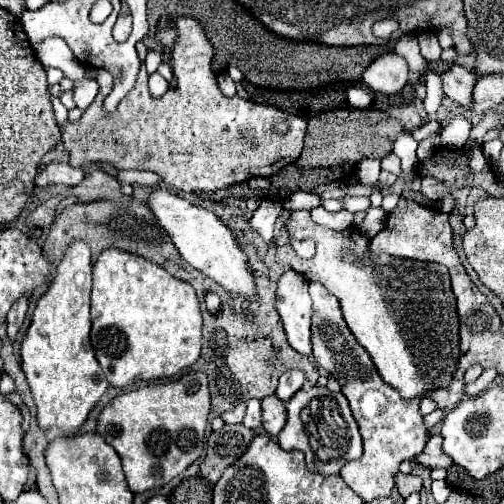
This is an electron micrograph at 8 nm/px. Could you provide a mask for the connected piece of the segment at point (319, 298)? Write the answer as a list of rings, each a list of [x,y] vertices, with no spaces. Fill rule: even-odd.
[[[311,282],[309,294],[313,300],[313,358],[341,384],[341,392],[349,400],[353,418],[357,420],[363,436],[363,456],[359,460],[347,462],[341,468],[341,478],[357,496],[363,498],[363,502],[387,498],[395,486],[393,476],[399,472],[399,464],[403,460],[413,460],[423,450],[429,436],[427,428],[423,426],[423,416],[419,414],[419,400],[405,402],[399,392],[391,390],[391,386],[381,380],[375,364],[371,362],[371,356],[359,346],[359,342],[355,342],[355,336],[347,328],[339,300],[327,292],[325,286]]]

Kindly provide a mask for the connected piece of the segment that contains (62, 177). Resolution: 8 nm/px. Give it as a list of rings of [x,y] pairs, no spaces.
[[[53,162],[49,166],[45,166],[37,178],[35,178],[35,188],[47,188],[53,184],[63,184],[63,186],[77,186],[83,180],[83,170],[81,168],[73,168],[69,164],[63,162]]]

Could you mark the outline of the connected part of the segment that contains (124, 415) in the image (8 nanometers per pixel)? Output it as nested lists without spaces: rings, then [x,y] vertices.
[[[193,372],[175,382],[137,388],[133,392],[125,392],[117,396],[101,412],[99,422],[97,422],[97,434],[103,436],[103,440],[117,450],[123,462],[123,470],[125,470],[131,492],[143,494],[147,490],[167,484],[175,476],[183,474],[193,462],[201,460],[203,450],[205,450],[205,430],[207,430],[209,412],[211,412],[211,394],[209,394],[207,374]]]

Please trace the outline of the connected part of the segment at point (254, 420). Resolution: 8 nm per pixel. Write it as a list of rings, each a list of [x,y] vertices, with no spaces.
[[[251,398],[247,402],[247,414],[243,418],[243,424],[249,426],[249,428],[253,428],[253,430],[261,428],[261,400]]]

